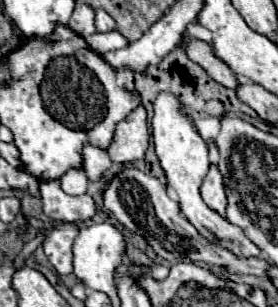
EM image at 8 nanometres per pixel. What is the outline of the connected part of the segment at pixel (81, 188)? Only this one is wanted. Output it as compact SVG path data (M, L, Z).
M71 169L61 179L61 189L69 195L83 195L87 191L87 177L83 169Z

